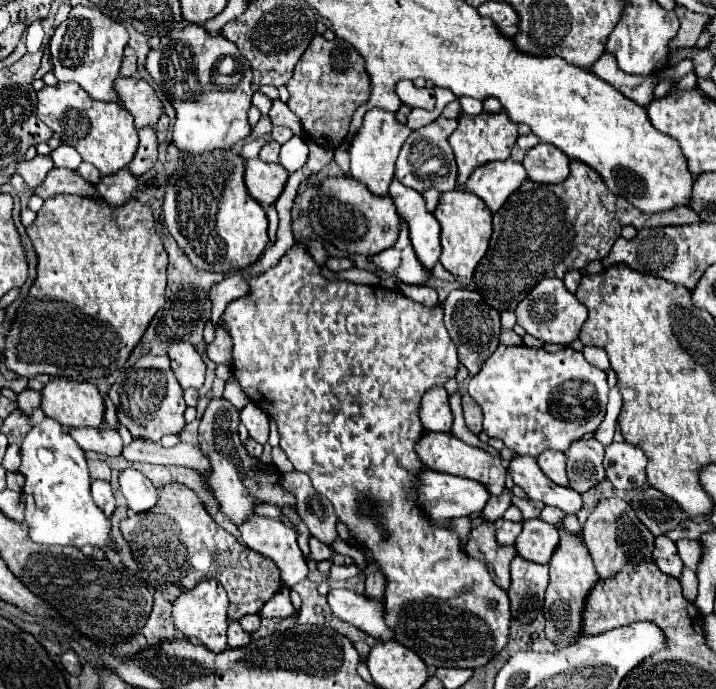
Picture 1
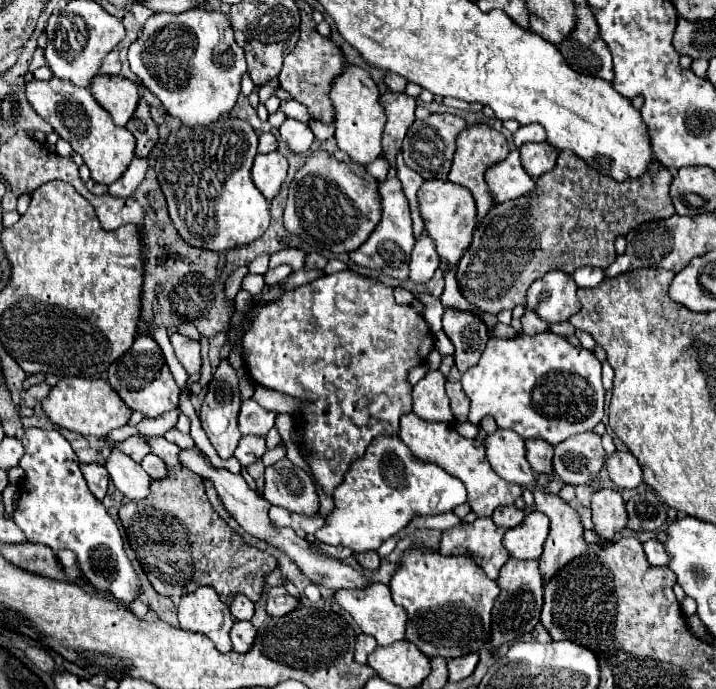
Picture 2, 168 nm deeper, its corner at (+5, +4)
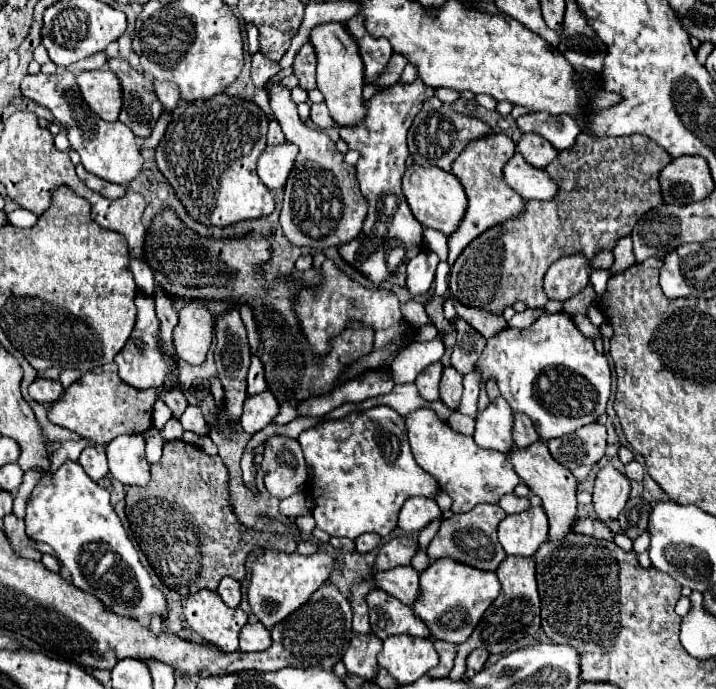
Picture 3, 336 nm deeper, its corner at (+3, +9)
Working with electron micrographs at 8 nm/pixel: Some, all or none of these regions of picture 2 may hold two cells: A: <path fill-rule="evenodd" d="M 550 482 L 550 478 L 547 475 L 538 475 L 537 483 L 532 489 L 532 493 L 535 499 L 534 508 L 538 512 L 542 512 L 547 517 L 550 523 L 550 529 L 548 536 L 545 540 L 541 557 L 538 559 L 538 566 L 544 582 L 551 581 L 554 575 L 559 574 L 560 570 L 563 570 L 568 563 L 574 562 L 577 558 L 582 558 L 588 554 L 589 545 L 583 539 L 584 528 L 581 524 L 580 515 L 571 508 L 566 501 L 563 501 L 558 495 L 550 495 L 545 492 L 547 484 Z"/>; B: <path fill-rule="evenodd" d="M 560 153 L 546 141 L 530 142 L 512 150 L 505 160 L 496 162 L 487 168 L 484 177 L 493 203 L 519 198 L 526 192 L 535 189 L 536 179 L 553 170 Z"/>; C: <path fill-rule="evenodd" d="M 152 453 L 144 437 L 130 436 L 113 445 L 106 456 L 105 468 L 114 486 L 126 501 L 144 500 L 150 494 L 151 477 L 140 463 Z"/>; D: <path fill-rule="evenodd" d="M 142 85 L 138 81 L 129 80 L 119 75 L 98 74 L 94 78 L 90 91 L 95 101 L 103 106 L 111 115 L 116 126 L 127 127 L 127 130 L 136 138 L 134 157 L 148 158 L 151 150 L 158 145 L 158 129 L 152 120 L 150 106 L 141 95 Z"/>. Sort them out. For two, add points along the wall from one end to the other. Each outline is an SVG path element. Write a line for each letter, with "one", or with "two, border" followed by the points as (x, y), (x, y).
A: one
B: two, border (518, 149), (519, 160), (524, 171), (535, 179)
C: two, border (111, 450), (121, 450), (139, 463)
D: two, border (142, 97), (134, 112), (126, 126)

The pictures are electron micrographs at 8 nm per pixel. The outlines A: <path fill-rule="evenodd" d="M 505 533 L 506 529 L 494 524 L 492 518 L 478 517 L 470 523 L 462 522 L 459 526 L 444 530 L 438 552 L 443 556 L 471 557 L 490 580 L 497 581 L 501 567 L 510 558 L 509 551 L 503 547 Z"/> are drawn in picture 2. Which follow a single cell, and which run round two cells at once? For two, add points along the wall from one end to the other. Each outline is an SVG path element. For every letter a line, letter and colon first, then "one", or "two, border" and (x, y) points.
A: one

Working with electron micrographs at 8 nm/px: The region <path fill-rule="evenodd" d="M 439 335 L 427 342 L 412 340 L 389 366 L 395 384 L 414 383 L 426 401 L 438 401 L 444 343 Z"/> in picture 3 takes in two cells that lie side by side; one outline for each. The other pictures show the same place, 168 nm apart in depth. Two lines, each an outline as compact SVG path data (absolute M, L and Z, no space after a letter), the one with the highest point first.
M439 335L427 342L412 340L406 345L389 366L395 384L414 383L422 370L441 359L444 354L443 342L442 336Z
M442 361L430 363L429 367L422 370L414 384L417 387L418 393L426 401L438 401L439 399L439 382L443 371Z

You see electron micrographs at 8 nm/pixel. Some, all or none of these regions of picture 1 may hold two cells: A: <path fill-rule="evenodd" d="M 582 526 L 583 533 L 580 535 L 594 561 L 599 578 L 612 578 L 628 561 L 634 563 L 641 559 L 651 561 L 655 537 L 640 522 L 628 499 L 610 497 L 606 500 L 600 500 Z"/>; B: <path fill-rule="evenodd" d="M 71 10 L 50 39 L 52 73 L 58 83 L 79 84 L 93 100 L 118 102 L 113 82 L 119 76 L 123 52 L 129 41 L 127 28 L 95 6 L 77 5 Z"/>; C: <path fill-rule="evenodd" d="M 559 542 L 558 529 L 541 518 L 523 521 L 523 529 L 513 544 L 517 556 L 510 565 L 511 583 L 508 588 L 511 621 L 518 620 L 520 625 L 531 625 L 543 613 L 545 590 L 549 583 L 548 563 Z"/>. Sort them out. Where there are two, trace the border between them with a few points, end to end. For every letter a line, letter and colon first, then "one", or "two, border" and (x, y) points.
A: one
B: one
C: two, border (517, 555), (528, 561), (546, 565)

